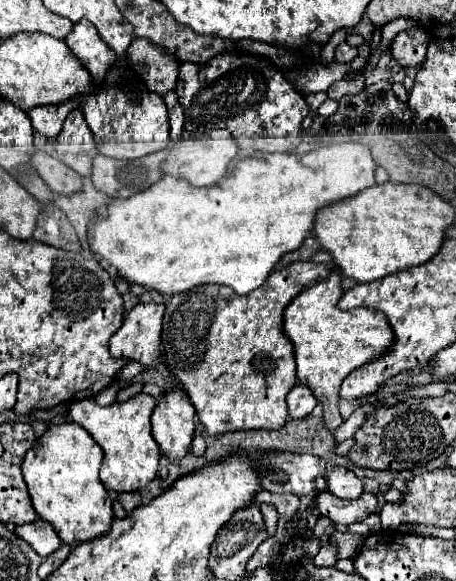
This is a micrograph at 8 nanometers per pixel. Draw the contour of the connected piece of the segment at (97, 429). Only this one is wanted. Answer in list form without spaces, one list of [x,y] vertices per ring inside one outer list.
[[[144,392],[126,402],[116,402],[110,406],[100,406],[94,398],[76,400],[70,404],[70,418],[84,426],[104,450],[100,480],[110,492],[136,492],[154,480],[160,460],[160,448],[150,430],[154,406],[156,400]]]

